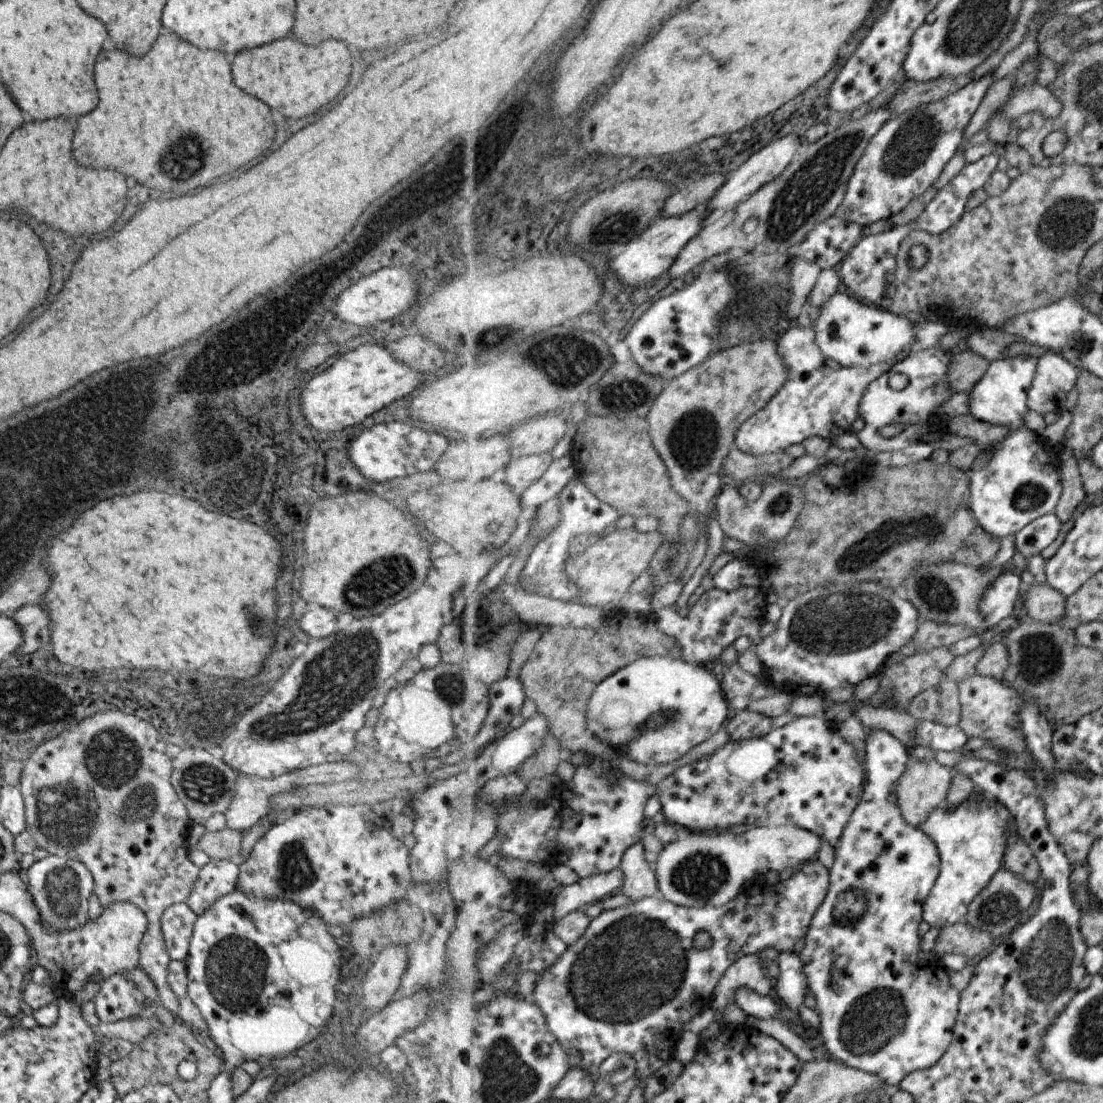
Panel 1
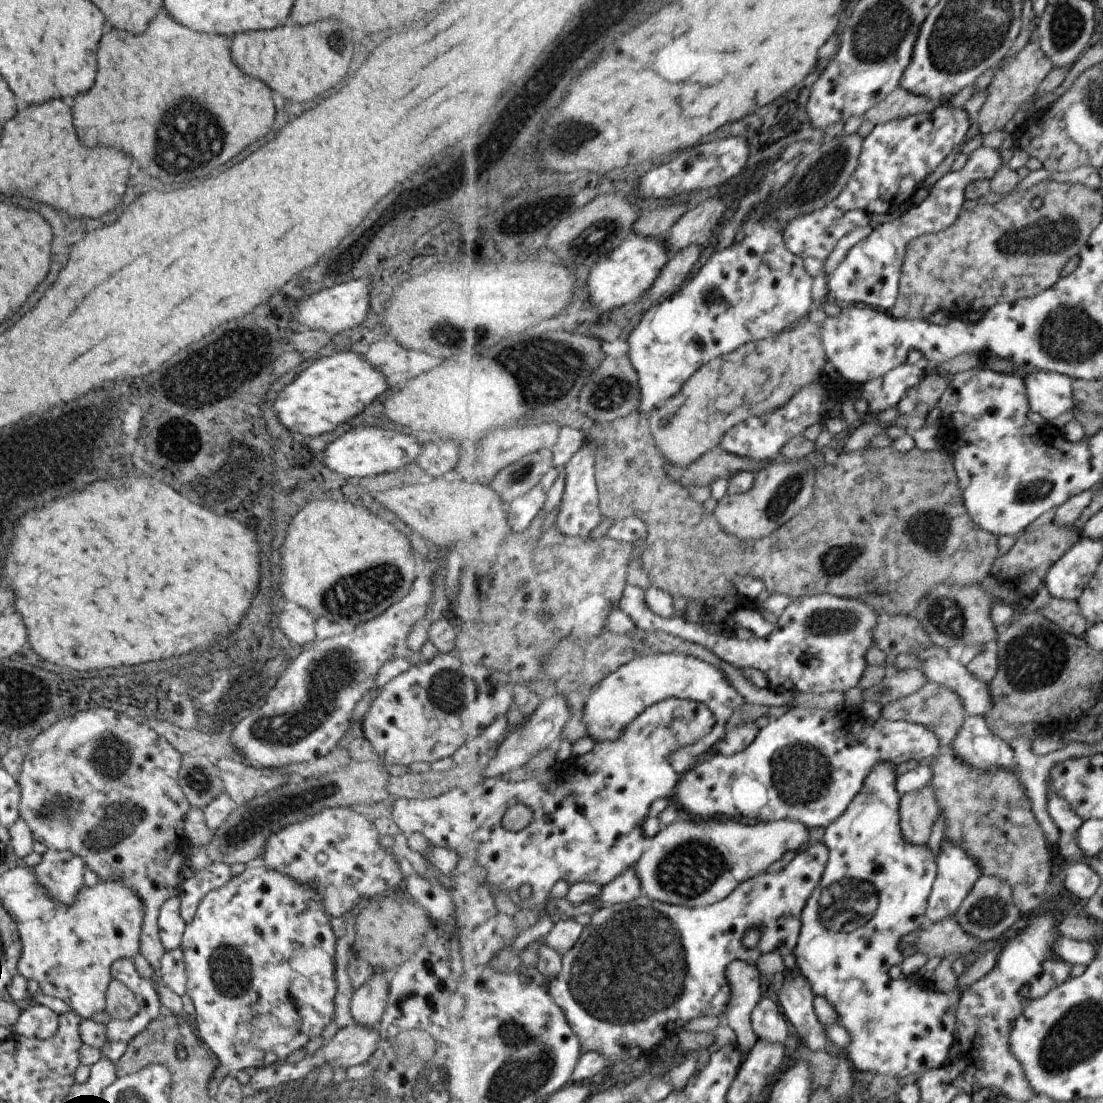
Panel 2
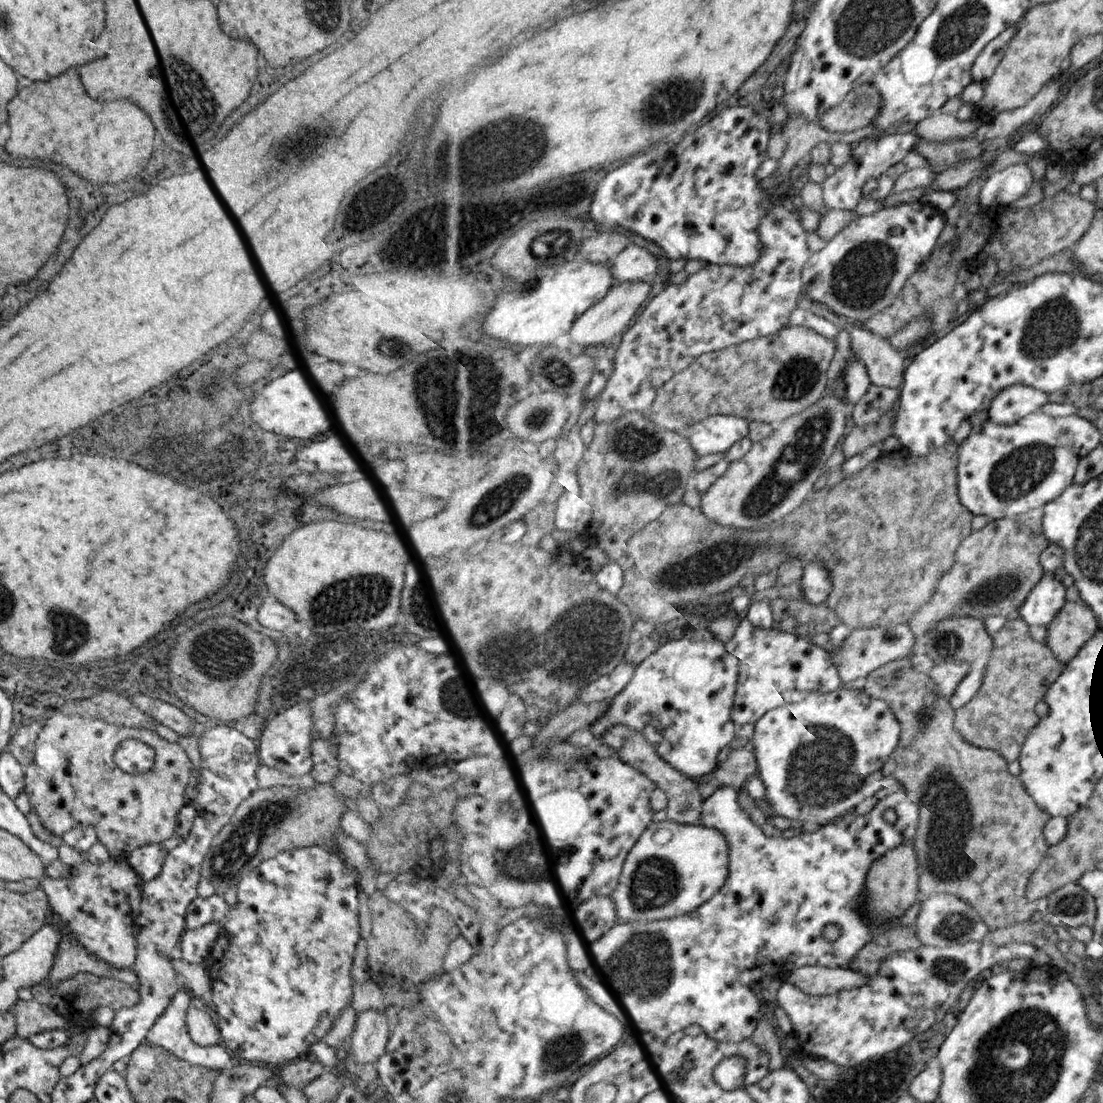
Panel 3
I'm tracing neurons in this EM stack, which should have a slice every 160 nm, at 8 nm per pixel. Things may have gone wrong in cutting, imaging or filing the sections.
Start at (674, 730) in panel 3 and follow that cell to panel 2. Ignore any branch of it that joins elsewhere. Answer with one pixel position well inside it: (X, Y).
(613, 706)

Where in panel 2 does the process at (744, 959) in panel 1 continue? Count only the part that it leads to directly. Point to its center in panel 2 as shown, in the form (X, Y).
(744, 979)

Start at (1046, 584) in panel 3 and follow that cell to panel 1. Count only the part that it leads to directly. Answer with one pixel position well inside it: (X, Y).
(1099, 532)

